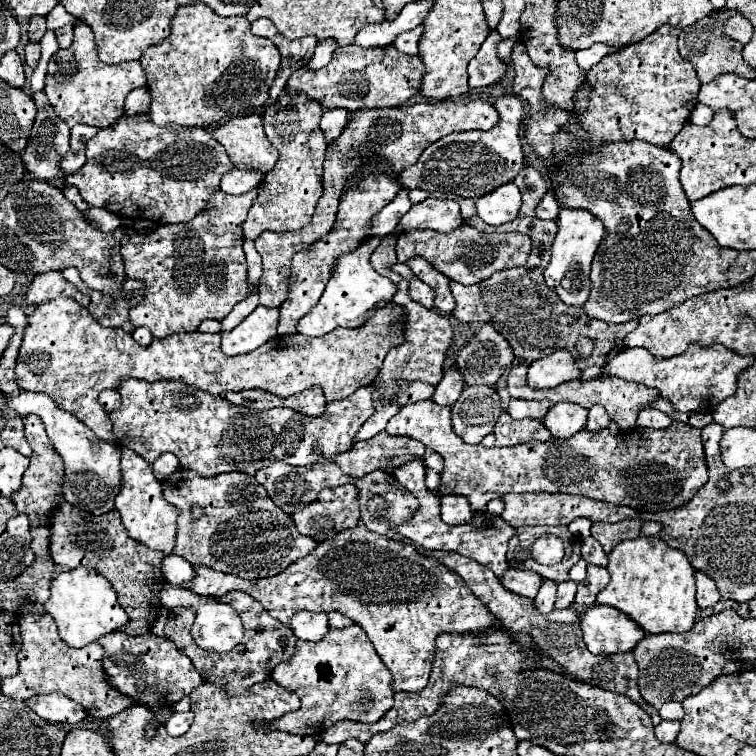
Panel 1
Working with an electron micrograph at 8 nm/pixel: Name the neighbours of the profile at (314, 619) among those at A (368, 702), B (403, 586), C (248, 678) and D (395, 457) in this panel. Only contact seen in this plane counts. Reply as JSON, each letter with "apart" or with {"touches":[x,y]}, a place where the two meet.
{"A":{"touches":[314,642]},"B":{"touches":[307,610]},"C":{"touches":[294,633]},"D":"apart"}

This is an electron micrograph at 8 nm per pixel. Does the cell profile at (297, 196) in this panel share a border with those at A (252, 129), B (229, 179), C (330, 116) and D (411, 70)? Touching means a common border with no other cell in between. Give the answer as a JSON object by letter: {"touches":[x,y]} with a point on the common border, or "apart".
{"A":{"touches":[270,143]},"B":{"touches":[260,181]},"C":{"touches":[321,128]},"D":{"touches":[307,98]}}

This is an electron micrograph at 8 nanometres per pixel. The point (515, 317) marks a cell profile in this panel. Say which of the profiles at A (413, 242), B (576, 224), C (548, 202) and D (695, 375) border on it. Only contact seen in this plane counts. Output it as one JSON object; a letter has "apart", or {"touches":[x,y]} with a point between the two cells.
{"A":{"touches":[477,281]},"B":{"touches":[555,291]},"C":{"touches":[545,219]},"D":{"touches":[614,356]}}

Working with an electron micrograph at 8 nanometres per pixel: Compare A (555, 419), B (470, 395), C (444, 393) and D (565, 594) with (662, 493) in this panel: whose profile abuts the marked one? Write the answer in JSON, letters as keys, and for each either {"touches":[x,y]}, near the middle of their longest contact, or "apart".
{"A":{"touches":[568,437]},"B":{"touches":[456,433]},"C":{"touches":[439,403]},"D":"apart"}

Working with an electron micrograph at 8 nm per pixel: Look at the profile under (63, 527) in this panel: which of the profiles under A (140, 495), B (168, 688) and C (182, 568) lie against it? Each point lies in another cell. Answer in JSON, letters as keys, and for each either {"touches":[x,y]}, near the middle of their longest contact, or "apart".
{"A":{"touches":[135,539]},"B":{"touches":[134,635]},"C":{"touches":[161,569]}}

